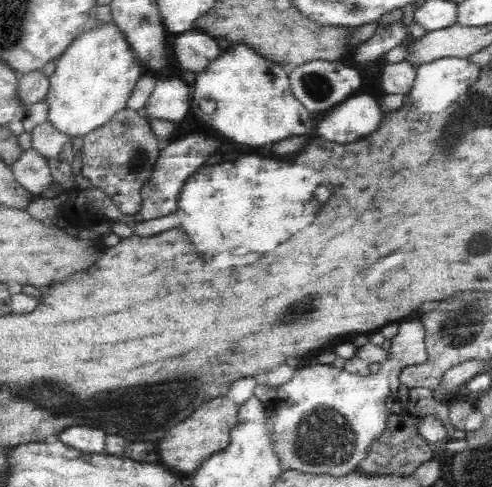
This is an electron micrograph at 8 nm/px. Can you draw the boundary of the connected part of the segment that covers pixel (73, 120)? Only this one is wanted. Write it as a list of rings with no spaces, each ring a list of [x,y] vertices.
[[[101,23],[96,27],[89,27],[87,31],[80,34],[56,59],[56,68],[49,77],[50,88],[44,101],[48,106],[47,121],[62,134],[72,137],[86,137],[89,133],[106,125],[120,110],[127,108],[127,102],[135,83],[143,76],[143,69],[139,60],[128,48],[127,39],[120,32],[120,28],[114,23]]]

